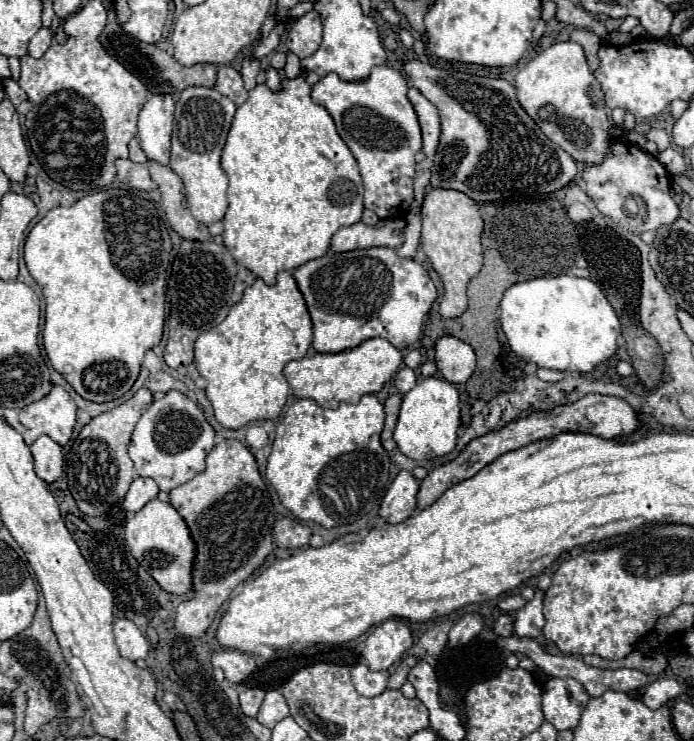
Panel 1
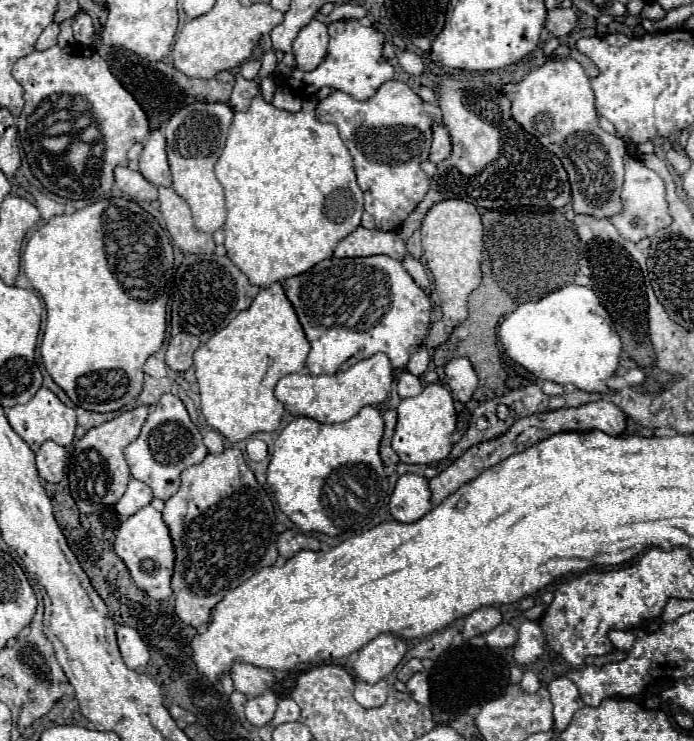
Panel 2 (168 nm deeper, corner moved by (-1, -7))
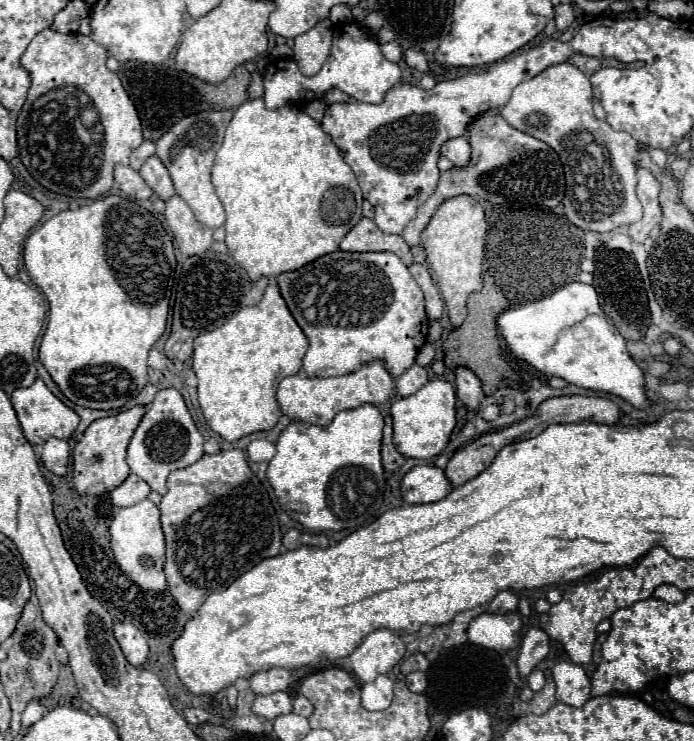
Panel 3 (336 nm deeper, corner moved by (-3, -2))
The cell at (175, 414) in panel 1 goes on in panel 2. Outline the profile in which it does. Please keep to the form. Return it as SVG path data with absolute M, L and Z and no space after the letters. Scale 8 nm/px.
M164 394L142 426L138 440L126 446L126 460L136 480L146 482L156 498L168 500L180 488L180 474L182 470L200 464L206 458L208 450L202 442L200 430L190 420L186 406L174 394Z

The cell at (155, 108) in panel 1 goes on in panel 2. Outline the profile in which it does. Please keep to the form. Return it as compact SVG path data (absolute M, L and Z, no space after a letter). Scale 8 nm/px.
M160 128L152 130L140 156L140 172L154 186L170 186L172 174L166 158L166 138Z

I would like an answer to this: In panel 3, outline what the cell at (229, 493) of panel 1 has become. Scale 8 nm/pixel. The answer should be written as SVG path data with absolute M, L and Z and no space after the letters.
M228 449L216 455L202 455L202 459L198 459L194 465L172 471L166 479L166 487L168 491L158 505L162 531L166 535L164 573L168 579L168 589L182 611L196 613L200 603L204 603L210 593L230 587L256 563L280 553L282 533L276 511L270 503L268 491L250 471L244 451Z

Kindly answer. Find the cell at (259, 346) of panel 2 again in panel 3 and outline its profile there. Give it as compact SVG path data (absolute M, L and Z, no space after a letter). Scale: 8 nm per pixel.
M270 283L264 291L264 297L254 307L240 309L234 317L230 317L222 327L208 331L194 339L194 355L192 369L198 377L198 401L204 419L210 429L218 433L226 441L236 441L256 431L272 429L280 419L280 407L276 401L278 383L284 377L296 375L302 367L302 357L308 351L308 339L290 315L276 283Z

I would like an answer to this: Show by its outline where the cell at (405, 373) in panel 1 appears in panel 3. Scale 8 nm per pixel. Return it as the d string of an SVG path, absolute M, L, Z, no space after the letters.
M412 365L406 373L402 373L398 379L396 379L396 393L400 397L408 397L408 395L414 395L424 383L428 381L428 371L422 367L422 365Z

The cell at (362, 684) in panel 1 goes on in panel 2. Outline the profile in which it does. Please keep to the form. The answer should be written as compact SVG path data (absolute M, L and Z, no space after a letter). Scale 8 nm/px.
M356 680L354 698L364 708L376 708L386 702L386 692L388 692L388 686L384 680L380 680L376 684L366 684L364 680Z

